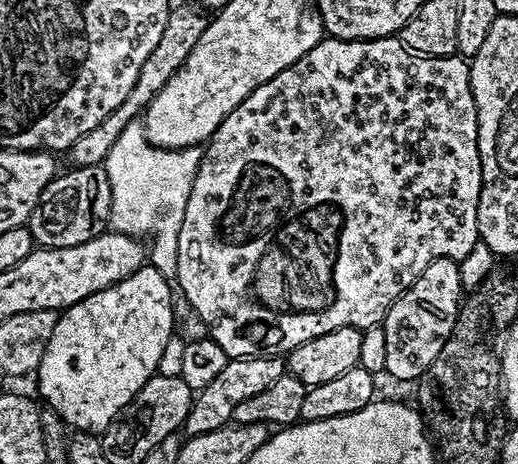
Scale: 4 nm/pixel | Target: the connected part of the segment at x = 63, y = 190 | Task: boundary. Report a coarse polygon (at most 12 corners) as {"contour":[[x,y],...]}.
{"contour":[[77,165],[44,188],[26,222],[45,249],[109,228],[103,165]]}

